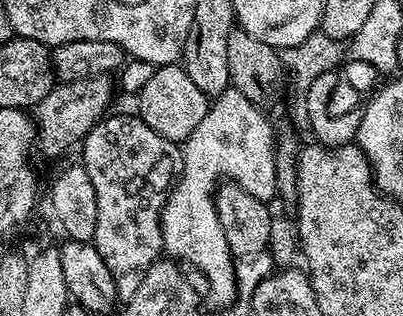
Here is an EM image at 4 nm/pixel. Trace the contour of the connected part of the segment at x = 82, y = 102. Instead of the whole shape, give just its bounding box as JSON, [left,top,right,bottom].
[34,75,114,159]

